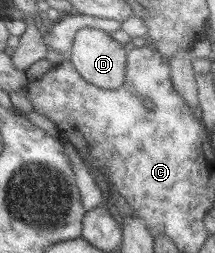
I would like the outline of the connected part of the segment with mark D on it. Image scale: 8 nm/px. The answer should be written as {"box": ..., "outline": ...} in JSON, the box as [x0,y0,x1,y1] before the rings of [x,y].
{"box":[70,27,129,89],"outline":[[[84,27],[76,33],[70,60],[85,81],[100,89],[119,89],[126,80],[126,64],[129,56],[123,46],[106,31]]]}

